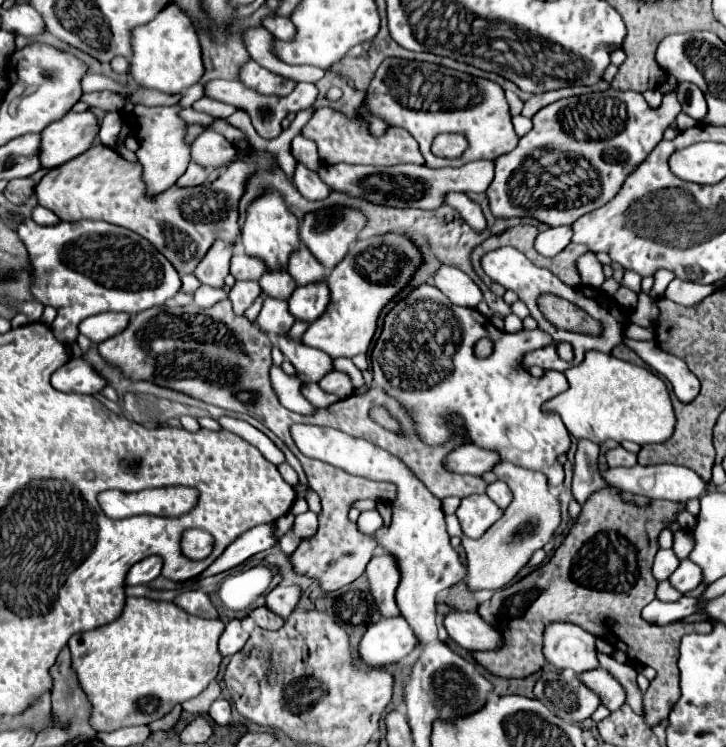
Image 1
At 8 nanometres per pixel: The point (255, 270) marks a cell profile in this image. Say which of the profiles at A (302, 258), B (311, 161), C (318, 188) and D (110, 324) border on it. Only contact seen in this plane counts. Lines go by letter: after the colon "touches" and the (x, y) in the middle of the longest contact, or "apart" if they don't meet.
A: apart
B: apart
C: apart
D: apart

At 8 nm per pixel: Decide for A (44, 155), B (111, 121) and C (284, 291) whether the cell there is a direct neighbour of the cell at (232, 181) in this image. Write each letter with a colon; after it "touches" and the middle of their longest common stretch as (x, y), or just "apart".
A: touches (69, 160)
B: touches (109, 147)
C: apart

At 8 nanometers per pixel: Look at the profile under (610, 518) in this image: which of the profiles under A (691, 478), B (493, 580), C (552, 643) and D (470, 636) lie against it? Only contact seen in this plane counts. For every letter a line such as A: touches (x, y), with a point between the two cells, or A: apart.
A: touches (668, 500)
B: touches (501, 588)
C: touches (563, 621)
D: touches (491, 626)

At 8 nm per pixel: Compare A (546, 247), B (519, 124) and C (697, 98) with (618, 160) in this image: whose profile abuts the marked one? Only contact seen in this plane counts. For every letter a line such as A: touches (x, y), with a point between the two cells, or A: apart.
A: touches (560, 225)
B: touches (529, 129)
C: touches (678, 100)

